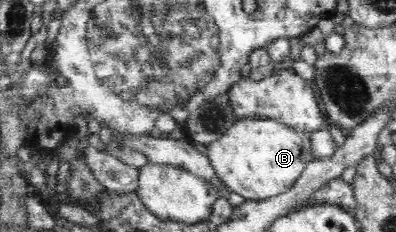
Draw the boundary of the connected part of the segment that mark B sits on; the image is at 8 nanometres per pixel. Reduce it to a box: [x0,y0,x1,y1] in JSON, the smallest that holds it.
[208,117,314,200]

